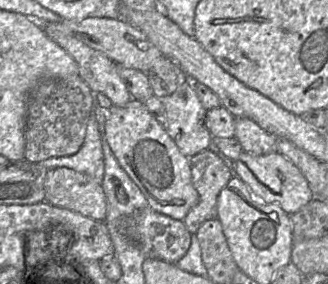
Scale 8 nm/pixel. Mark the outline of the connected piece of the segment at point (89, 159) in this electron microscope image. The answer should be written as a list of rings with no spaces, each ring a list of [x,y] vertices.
[[[92,111],[86,128],[84,142],[81,148],[71,156],[54,157],[38,162],[47,170],[68,168],[86,174],[98,183],[104,177],[104,157],[101,142],[101,132],[95,113]]]

